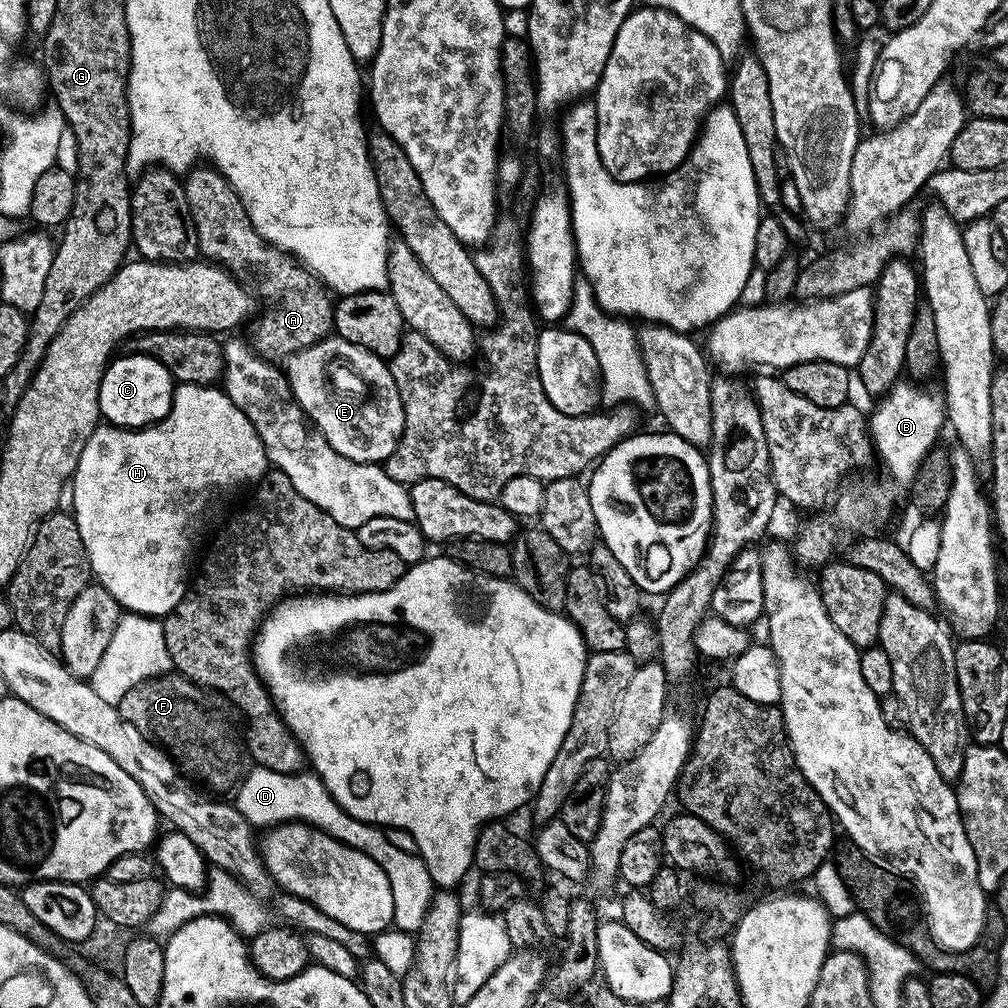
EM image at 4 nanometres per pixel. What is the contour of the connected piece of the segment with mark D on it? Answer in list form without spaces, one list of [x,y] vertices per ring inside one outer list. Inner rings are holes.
[[[253,767],[234,794],[236,809],[255,827],[269,828],[289,822],[309,824],[330,834],[336,840],[341,840],[346,846],[362,850],[362,854],[374,858],[374,862],[382,866],[390,882],[390,894],[394,894],[392,924],[404,932],[419,933],[434,895],[430,870],[426,870],[424,860],[419,854],[406,854],[406,850],[398,850],[398,846],[390,842],[383,827],[362,822],[346,810],[342,810],[340,803],[330,794],[330,790],[326,790],[319,776],[314,772],[306,773],[286,775],[280,771]]]

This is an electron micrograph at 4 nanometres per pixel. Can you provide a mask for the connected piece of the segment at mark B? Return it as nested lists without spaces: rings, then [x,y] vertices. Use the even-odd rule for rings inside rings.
[[[897,382],[879,397],[876,409],[870,412],[870,435],[872,446],[878,460],[884,463],[888,476],[892,480],[856,480],[853,484],[845,483],[835,493],[832,508],[832,520],[820,516],[812,520],[796,536],[794,556],[801,565],[820,564],[824,566],[833,559],[832,551],[836,548],[836,528],[840,532],[856,532],[857,537],[875,533],[888,520],[892,507],[896,504],[896,495],[900,488],[896,484],[911,485],[918,466],[929,452],[937,447],[940,427],[946,424],[946,405],[939,395],[919,388],[919,383]]]

